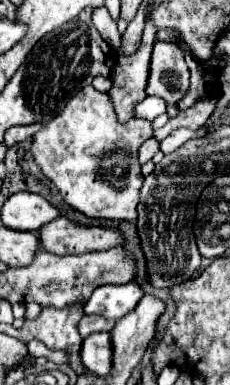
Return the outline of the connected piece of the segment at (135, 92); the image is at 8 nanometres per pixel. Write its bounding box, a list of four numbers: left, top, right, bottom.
[108,20,156,122]

